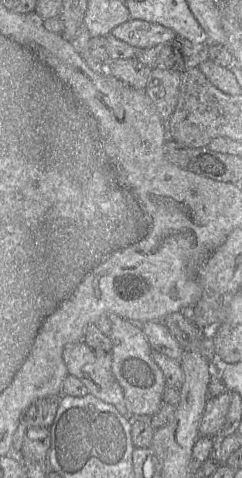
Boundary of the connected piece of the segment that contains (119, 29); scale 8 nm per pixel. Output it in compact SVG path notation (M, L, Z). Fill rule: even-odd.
M129 19L115 27L110 34L138 49L151 48L178 37L170 28L140 19Z

